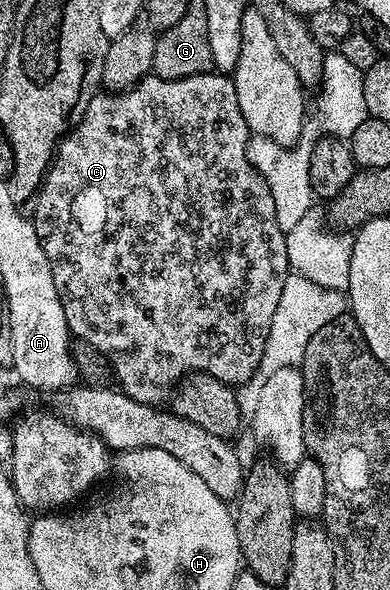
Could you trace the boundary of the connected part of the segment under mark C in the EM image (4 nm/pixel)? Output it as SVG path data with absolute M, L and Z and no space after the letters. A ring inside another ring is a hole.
M215 70L177 80L149 74L123 92L103 95L83 105L84 117L77 122L76 129L74 124L61 139L52 167L34 197L36 233L54 274L54 286L66 314L69 333L75 339L94 346L97 352L103 352L112 364L112 375L119 391L143 404L163 405L173 395L174 386L189 374L197 372L205 372L229 386L244 384L252 375L257 375L270 334L270 322L274 322L283 282L289 276L290 269L287 238L274 218L274 198L270 198L270 186L248 161L250 133L246 118L242 118L242 110L238 106L236 81L231 75Z

